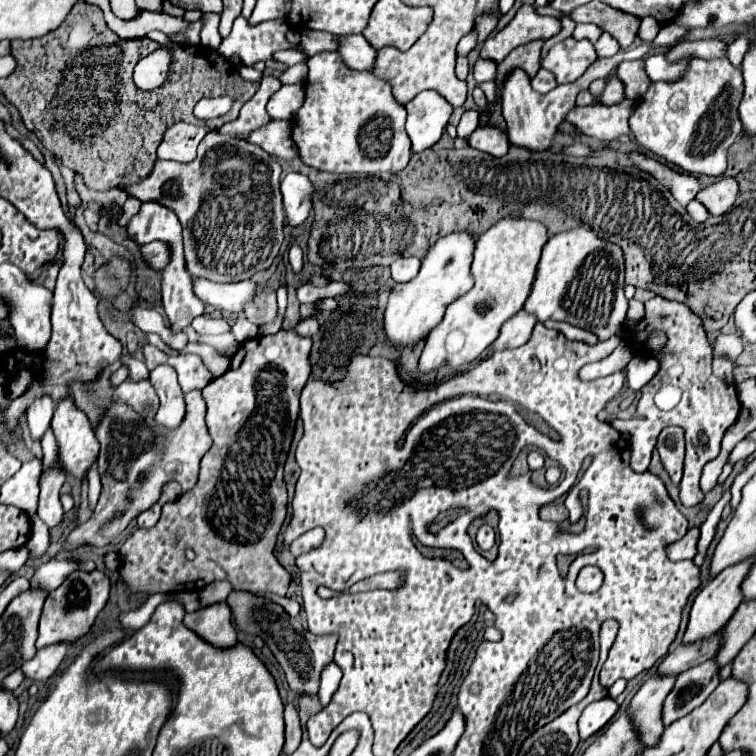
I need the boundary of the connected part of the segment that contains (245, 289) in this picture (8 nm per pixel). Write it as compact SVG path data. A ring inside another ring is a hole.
M197 278L193 282L193 292L203 304L211 304L215 308L227 310L227 312L243 312L243 304L259 292L261 284L253 280L237 282L237 284L217 284L205 278Z

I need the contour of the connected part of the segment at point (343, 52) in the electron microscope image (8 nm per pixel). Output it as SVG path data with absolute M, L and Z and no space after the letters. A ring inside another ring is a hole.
M361 34L339 36L337 42L339 42L337 52L349 68L355 68L355 70L371 70L373 68L377 50L371 44L367 44L367 40Z

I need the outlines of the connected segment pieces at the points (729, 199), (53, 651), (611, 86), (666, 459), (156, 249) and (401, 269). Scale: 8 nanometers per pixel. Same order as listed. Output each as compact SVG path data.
M725 176L725 178L721 178L719 182L715 182L715 184L707 186L707 188L703 188L703 190L697 194L697 200L709 210L709 214L719 216L719 214L727 212L727 210L733 206L737 194L739 194L739 184L737 184L737 180L731 178L731 176Z
M59 642L59 644L37 650L35 658L21 666L23 674L27 678L33 678L33 680L47 680L59 668L59 664L63 662L69 646L71 644L67 644L67 642Z
M617 76L607 78L607 88L601 96L601 104L619 104L625 100L625 86Z
M679 426L665 428L657 440L657 452L661 456L661 462L663 462L669 478L671 478L671 482L677 486L681 480L683 454L685 454L683 428L679 428Z
M161 240L145 244L141 248L141 254L149 262L149 266L155 270L163 270L171 260L171 248L167 248L167 242L161 242Z
M409 256L409 258L399 258L391 264L391 278L395 282L409 282L417 276L419 272L419 264L421 260L415 258L415 256Z

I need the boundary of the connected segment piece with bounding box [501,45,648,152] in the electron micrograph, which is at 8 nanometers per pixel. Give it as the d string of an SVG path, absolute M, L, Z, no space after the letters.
M640 45L633 49L620 49L619 52L611 58L597 58L596 61L587 69L585 74L578 80L568 84L558 85L551 92L537 94L531 88L531 78L525 70L511 70L507 72L503 84L501 84L501 106L503 106L503 116L509 128L509 142L515 146L525 146L529 150L547 150L557 134L557 126L561 120L575 107L576 96L583 89L588 89L591 82L607 76L614 70L620 62L625 60L642 59L648 52L646 45Z

